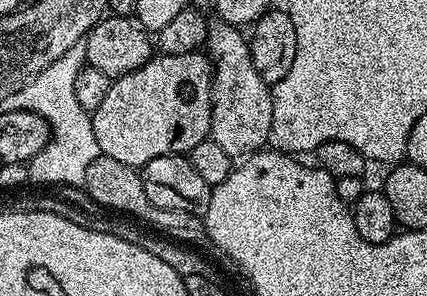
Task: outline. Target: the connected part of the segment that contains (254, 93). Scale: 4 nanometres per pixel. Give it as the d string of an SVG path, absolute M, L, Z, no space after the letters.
M216 23L208 30L207 56L212 62L212 131L210 140L226 150L226 155L234 159L243 159L253 153L259 153L269 144L268 136L272 126L272 90L254 71L252 56L248 50L249 38L244 37L234 25Z

